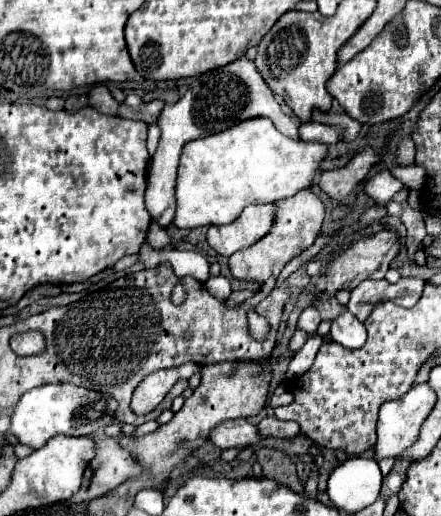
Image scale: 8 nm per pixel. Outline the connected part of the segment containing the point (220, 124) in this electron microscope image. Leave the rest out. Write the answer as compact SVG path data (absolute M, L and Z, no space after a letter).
M241 56L239 60L211 70L207 74L201 74L199 78L193 80L189 86L187 94L175 102L167 104L159 116L159 128L161 128L161 142L151 158L149 164L149 176L147 176L147 190L145 190L145 206L151 214L151 218L161 226L169 228L171 218L175 216L175 178L177 178L177 162L181 156L181 148L197 138L227 130L229 126L235 126L243 120L255 118L255 116L265 116L275 122L275 126L291 136L297 138L297 126L289 116L281 112L281 106L273 98L273 92L257 72L253 60L247 60Z

